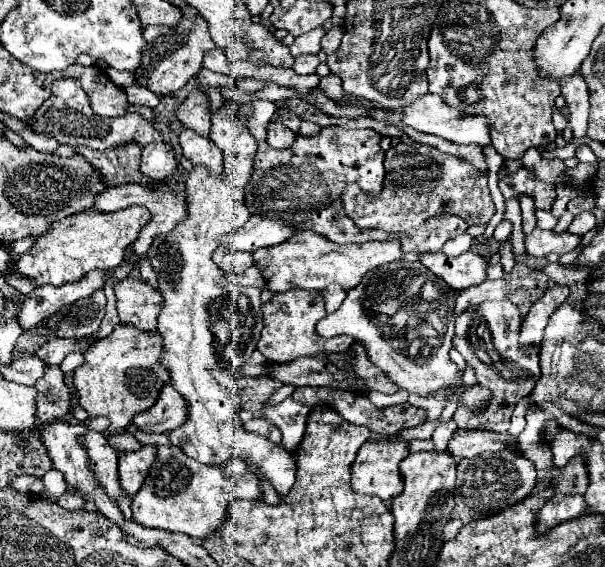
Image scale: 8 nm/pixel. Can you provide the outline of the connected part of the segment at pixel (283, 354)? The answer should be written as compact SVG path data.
M300 288L274 294L266 304L264 312L264 330L258 342L258 350L276 364L292 362L300 356L328 356L328 354L345 352L352 346L354 339L341 335L328 340L316 336L316 324L326 316L322 292L304 292Z

